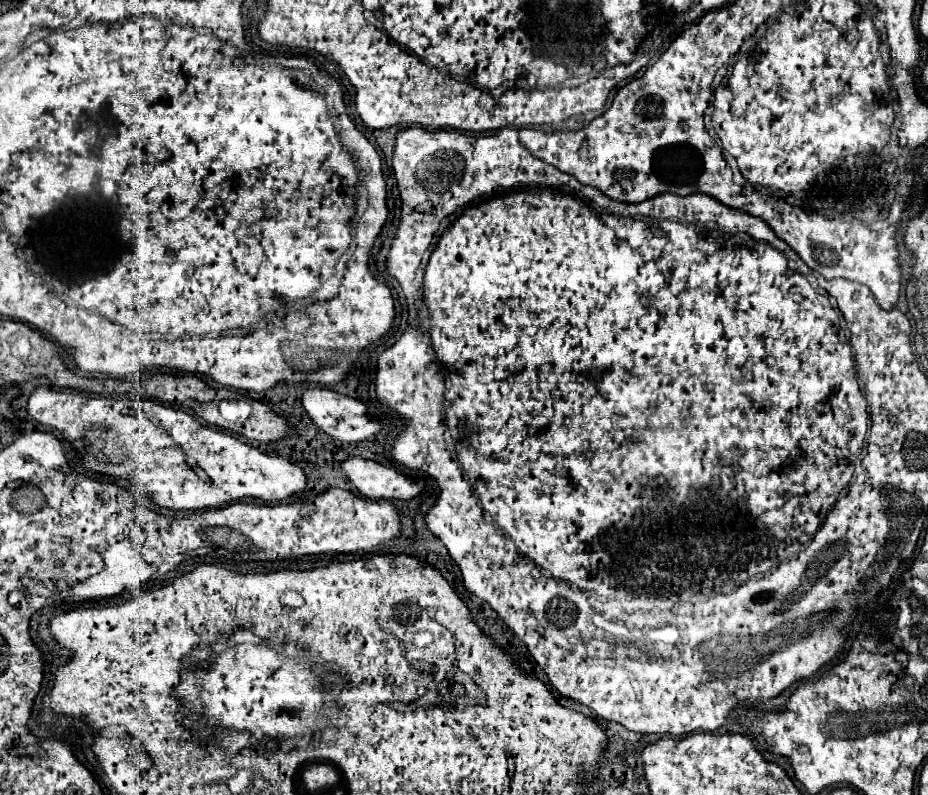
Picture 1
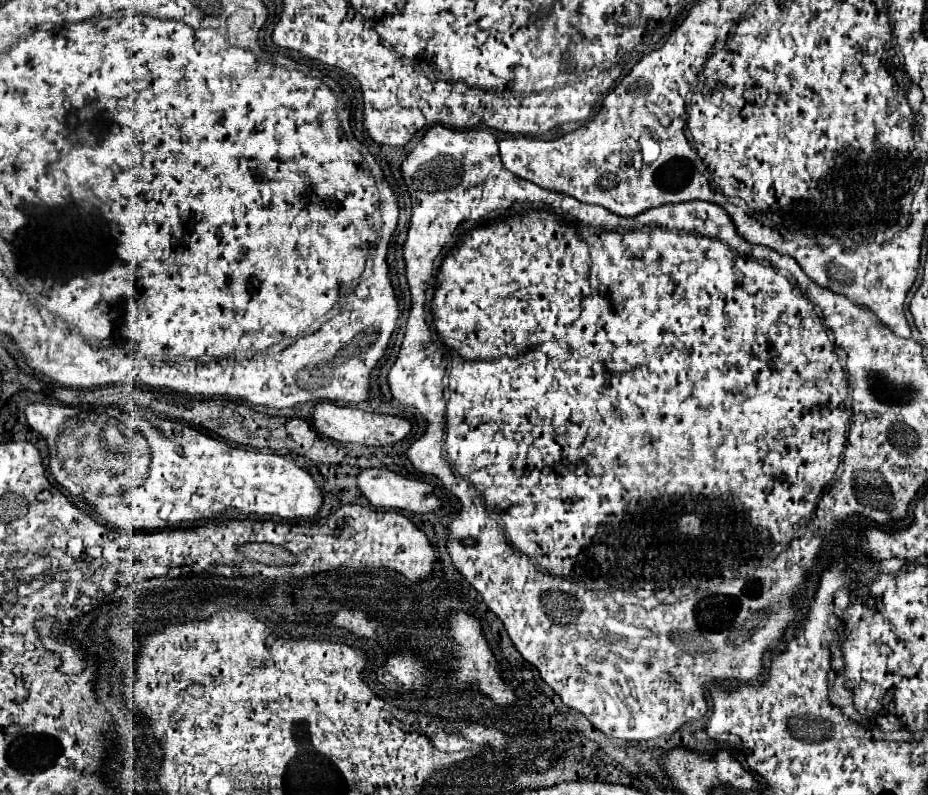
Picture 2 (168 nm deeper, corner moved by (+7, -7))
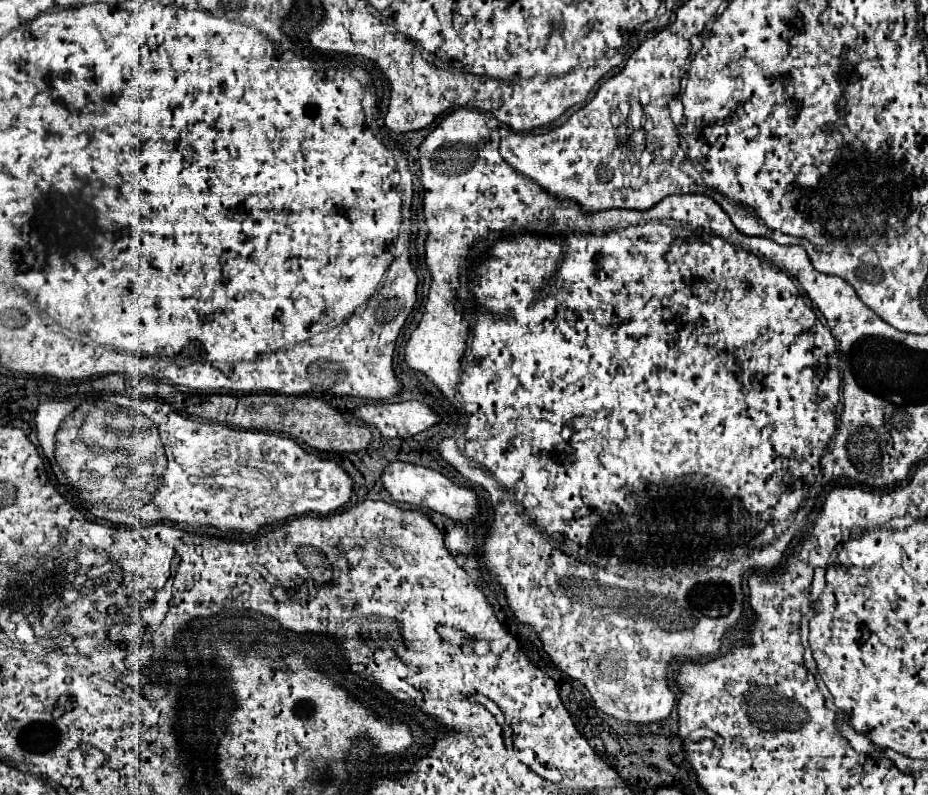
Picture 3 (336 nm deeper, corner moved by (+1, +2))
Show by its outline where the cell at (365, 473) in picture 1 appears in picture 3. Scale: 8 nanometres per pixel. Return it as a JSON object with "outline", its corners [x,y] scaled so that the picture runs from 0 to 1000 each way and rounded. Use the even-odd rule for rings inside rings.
{"outline":[[[432,580],[419,582],[411,595],[411,608],[421,620],[423,630],[449,635],[454,640],[464,640],[464,643],[477,645],[490,655],[503,655],[503,653],[512,650],[516,643],[514,640],[514,625],[508,615],[490,610],[486,603],[477,600],[473,592],[467,592],[462,587],[432,582]]]}

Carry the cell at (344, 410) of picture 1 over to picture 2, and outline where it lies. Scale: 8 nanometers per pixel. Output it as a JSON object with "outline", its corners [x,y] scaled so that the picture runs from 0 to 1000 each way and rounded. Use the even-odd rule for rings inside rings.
{"outline":[[[344,506],[337,513],[337,536],[344,546],[374,558],[393,558],[393,561],[417,561],[434,553],[443,543],[443,528],[432,526],[432,523],[421,523],[421,521],[402,521],[402,518],[391,518],[387,513],[378,511],[361,511],[357,506]]]}

